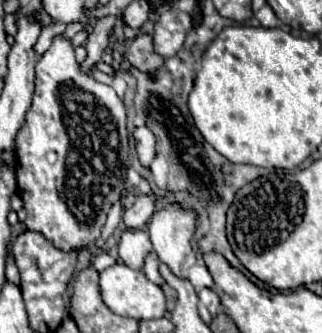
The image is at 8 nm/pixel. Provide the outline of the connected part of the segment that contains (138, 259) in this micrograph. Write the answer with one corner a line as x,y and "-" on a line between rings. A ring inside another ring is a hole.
136,229
136,231
124,231
120,245
118,245
120,259
130,267
130,269
142,269
144,267
144,257
152,251
152,243
148,239
148,231

